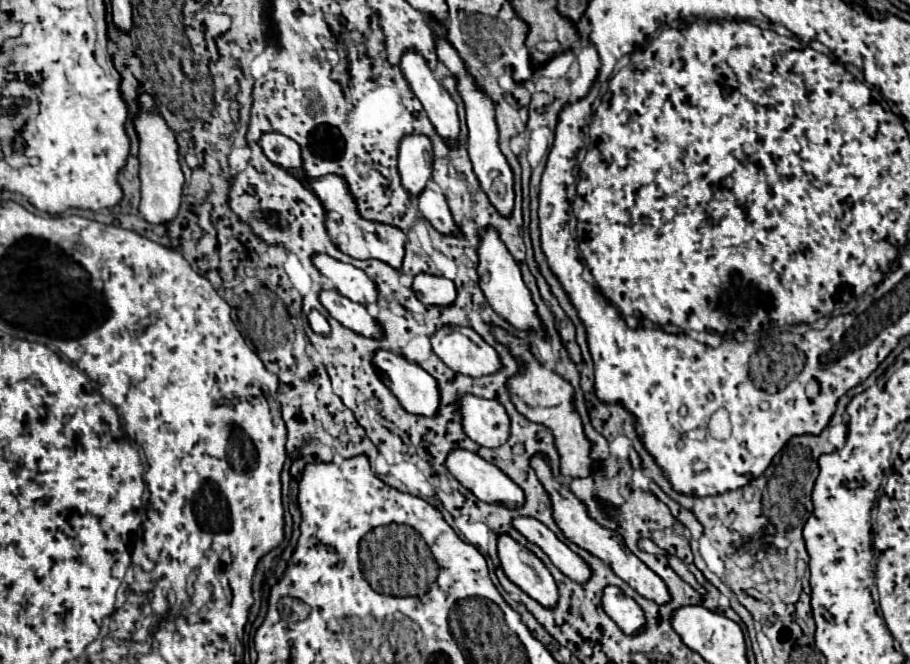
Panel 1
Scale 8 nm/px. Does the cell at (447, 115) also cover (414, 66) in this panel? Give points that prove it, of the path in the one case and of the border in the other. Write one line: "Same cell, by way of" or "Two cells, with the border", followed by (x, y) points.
Same cell, by way of (427, 94)

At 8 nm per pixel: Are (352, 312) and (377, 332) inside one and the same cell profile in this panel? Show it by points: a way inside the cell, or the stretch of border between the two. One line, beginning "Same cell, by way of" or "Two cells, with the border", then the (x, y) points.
Same cell, by way of (364, 324)

